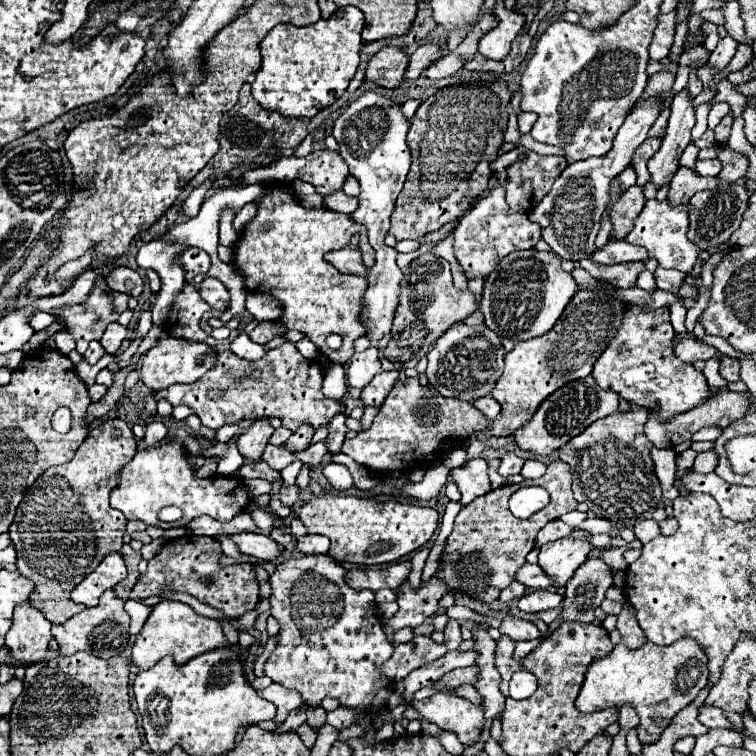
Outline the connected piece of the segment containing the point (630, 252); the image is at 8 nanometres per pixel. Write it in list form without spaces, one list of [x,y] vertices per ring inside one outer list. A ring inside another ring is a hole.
[[[625,239],[609,241],[601,251],[591,257],[595,263],[615,265],[615,263],[631,263],[631,261],[647,261],[647,251],[643,247],[631,245]]]

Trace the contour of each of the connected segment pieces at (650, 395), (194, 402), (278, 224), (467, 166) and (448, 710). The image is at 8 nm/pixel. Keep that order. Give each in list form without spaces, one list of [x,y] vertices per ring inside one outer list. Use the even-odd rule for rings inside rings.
[[[627,305],[619,331],[595,361],[591,375],[601,389],[619,393],[629,405],[657,409],[659,421],[669,421],[697,407],[711,395],[705,375],[675,355],[673,339],[675,333],[669,321],[669,307],[647,311],[639,305]]]
[[[213,341],[211,349],[217,353],[217,363],[207,375],[203,375],[199,381],[191,385],[173,385],[169,389],[157,391],[155,399],[163,397],[173,407],[191,407],[195,415],[201,419],[201,423],[215,431],[223,425],[239,423],[251,417],[279,417],[283,427],[287,427],[289,431],[295,431],[301,423],[319,429],[321,425],[327,425],[335,415],[345,413],[345,405],[341,401],[327,399],[321,391],[325,377],[323,367],[319,367],[315,359],[305,359],[289,341],[269,351],[259,361],[239,359],[229,351],[227,341]],[[253,371],[261,373],[255,379],[255,383],[239,383],[241,379],[251,377]]]
[[[279,183],[267,187],[263,197],[259,197],[257,217],[245,227],[245,235],[235,247],[235,267],[245,279],[245,291],[269,293],[279,299],[283,303],[283,323],[287,329],[307,335],[323,355],[341,365],[353,357],[355,339],[367,333],[367,327],[359,321],[367,279],[339,273],[323,259],[323,255],[347,247],[353,235],[359,235],[365,267],[373,267],[375,251],[367,241],[367,229],[363,225],[349,219],[349,215],[329,209],[305,209],[295,201],[291,187],[287,185],[285,189],[285,185]],[[331,333],[343,337],[339,351],[329,349],[325,343]]]
[[[495,81],[491,85],[457,85],[445,87],[423,101],[417,109],[417,115],[409,127],[407,145],[411,149],[411,169],[405,181],[403,191],[395,203],[391,215],[389,233],[401,239],[421,239],[425,233],[437,231],[441,225],[465,215],[475,199],[487,191],[491,179],[491,163],[497,159],[503,145],[503,135],[507,129],[507,107],[511,93],[505,81]]]
[[[437,693],[425,701],[415,701],[413,707],[423,719],[435,723],[443,731],[455,733],[465,747],[475,745],[483,731],[483,711],[479,707],[473,707],[471,701],[457,695]]]

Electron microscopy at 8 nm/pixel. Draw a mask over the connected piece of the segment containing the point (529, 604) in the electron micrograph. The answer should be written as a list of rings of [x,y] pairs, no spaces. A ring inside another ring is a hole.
[[[539,589],[539,591],[531,591],[527,595],[523,595],[519,599],[519,609],[525,613],[539,613],[539,611],[547,611],[557,607],[563,601],[563,597],[557,591],[547,591],[547,589]]]

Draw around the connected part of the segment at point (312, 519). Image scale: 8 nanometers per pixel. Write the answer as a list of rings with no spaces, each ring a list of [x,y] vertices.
[[[323,493],[321,497],[313,497],[309,503],[305,503],[299,511],[299,519],[309,529],[309,533],[319,533],[331,539],[329,555],[341,563],[351,565],[381,565],[381,563],[393,563],[401,559],[403,555],[409,555],[411,551],[417,551],[423,547],[435,533],[439,523],[439,513],[431,507],[417,507],[417,505],[405,505],[397,501],[379,501],[379,499],[357,499],[343,493]]]

